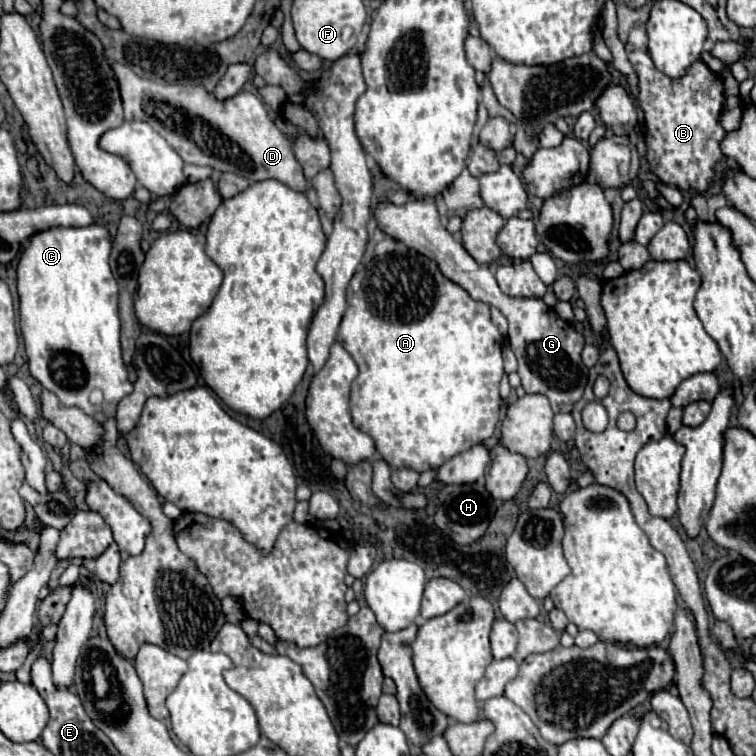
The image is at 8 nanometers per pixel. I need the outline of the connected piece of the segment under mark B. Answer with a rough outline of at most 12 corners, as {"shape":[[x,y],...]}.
{"shape":[[626,52],[638,74],[650,170],[704,192],[718,144],[722,78],[684,76]]}

